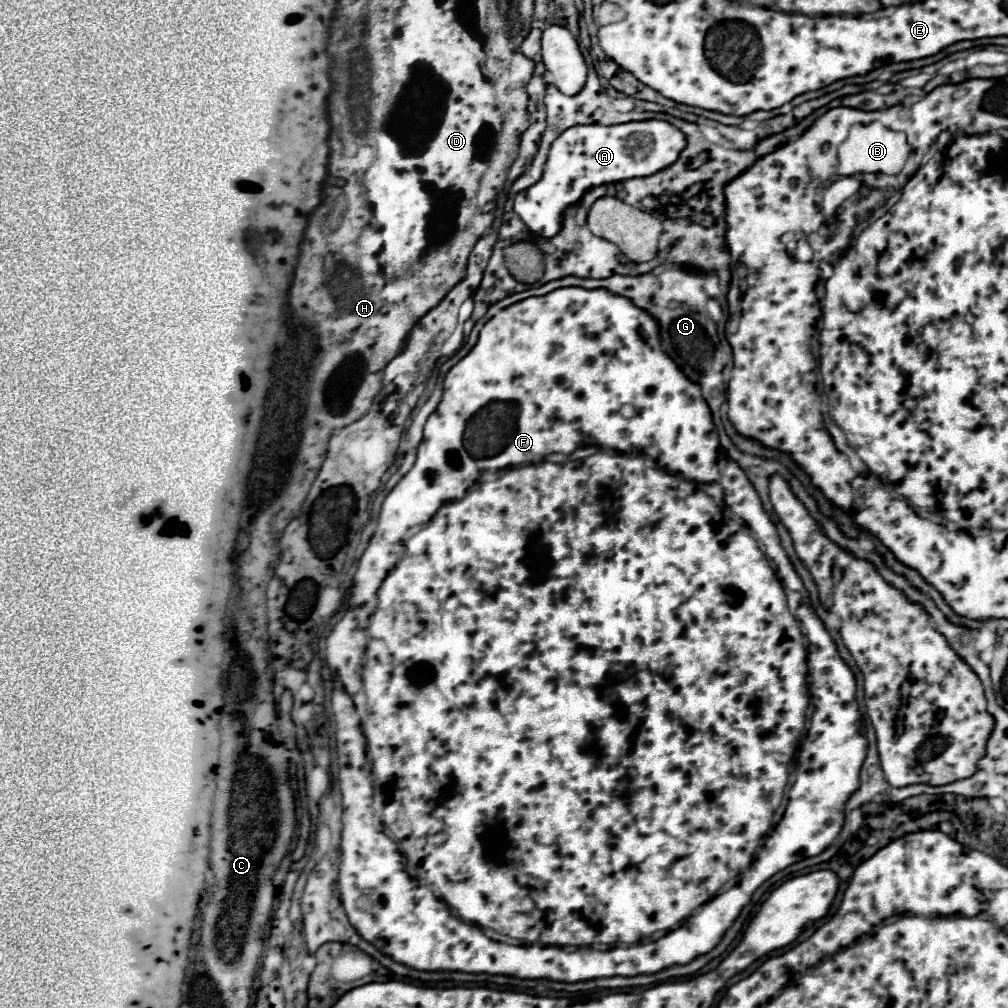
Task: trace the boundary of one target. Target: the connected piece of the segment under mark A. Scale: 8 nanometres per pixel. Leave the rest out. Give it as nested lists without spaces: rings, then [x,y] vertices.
[[[632,121],[622,125],[574,125],[566,129],[550,147],[544,175],[514,199],[514,211],[526,227],[550,239],[564,225],[564,211],[584,195],[584,191],[624,181],[632,177],[654,175],[680,157],[686,147],[686,135],[668,121]]]

